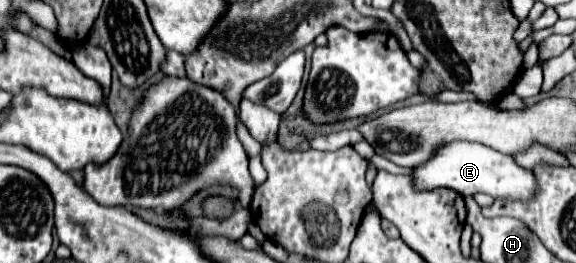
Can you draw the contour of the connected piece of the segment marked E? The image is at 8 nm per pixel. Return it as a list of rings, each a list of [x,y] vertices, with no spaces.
[[[450,143],[442,147],[428,163],[418,165],[412,173],[416,189],[436,189],[436,187],[448,187],[458,191],[460,195],[476,195],[486,193],[494,199],[516,199],[516,201],[528,201],[538,195],[538,179],[532,169],[520,167],[512,155],[500,153],[496,149],[490,149],[486,145],[478,143]]]

